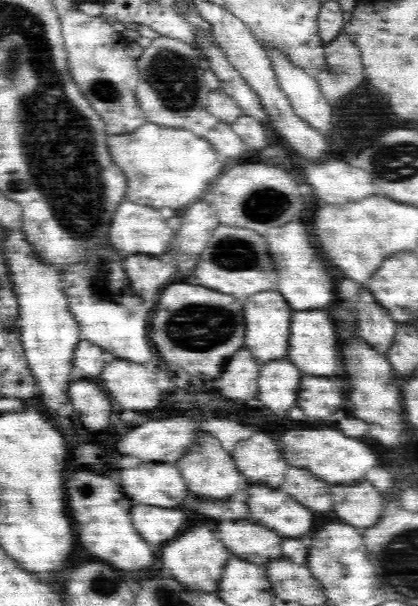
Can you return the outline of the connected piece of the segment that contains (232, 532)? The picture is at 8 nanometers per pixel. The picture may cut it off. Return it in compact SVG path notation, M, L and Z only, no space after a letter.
M225 520L217 526L215 537L233 554L253 564L283 559L282 536L257 522Z

